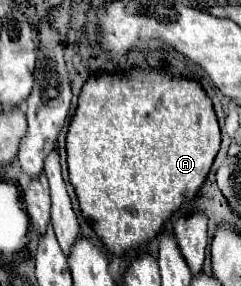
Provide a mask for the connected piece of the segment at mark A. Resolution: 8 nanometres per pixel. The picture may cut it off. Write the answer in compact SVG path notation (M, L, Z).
M131 68L127 74L99 72L99 76L91 76L83 84L83 90L79 94L77 110L75 110L75 114L71 118L71 124L69 124L69 132L67 132L69 180L71 180L71 184L77 192L83 216L93 224L93 230L97 232L97 236L103 240L103 244L107 246L109 252L121 254L121 252L139 248L141 244L153 240L157 236L157 232L161 230L165 218L169 218L185 200L191 200L199 192L199 188L203 186L203 180L209 174L209 168L211 168L211 164L213 164L213 160L219 152L219 146L221 146L221 132L219 132L219 122L217 122L217 116L215 116L215 110L213 110L213 102L205 94L205 90L201 88L201 82L197 78L171 74L167 68L163 68L163 70Z

